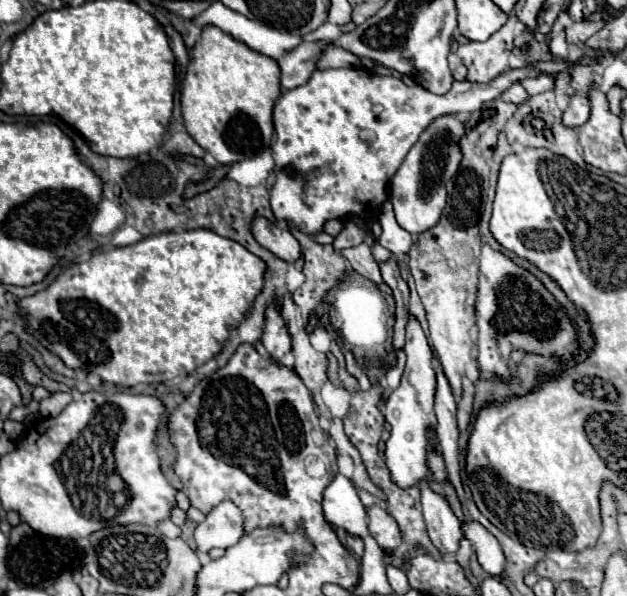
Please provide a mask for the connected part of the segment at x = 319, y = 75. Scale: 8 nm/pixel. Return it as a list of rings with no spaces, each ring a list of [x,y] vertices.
[[[538,61],[538,63],[528,63],[528,65],[524,65],[522,69],[514,69],[514,71],[506,73],[506,77],[496,77],[494,81],[490,81],[490,83],[486,83],[486,85],[476,85],[476,83],[470,83],[470,81],[464,81],[464,83],[454,81],[452,89],[450,89],[448,93],[444,93],[444,95],[434,95],[434,93],[430,93],[428,89],[424,89],[424,87],[420,87],[420,85],[410,85],[410,87],[408,87],[406,83],[402,83],[402,81],[396,79],[396,77],[380,77],[380,75],[374,75],[374,73],[362,69],[362,67],[318,69],[318,71],[314,71],[314,75],[310,77],[310,81],[308,81],[306,85],[300,85],[300,87],[296,87],[296,89],[292,89],[292,91],[286,91],[284,95],[278,97],[278,101],[276,101],[276,105],[274,105],[274,129],[276,129],[276,137],[278,137],[278,139],[276,139],[276,143],[272,145],[276,185],[272,187],[272,193],[270,193],[270,205],[272,205],[272,211],[274,211],[276,219],[278,219],[278,221],[290,221],[294,227],[300,227],[300,225],[304,223],[300,229],[302,229],[304,233],[308,233],[308,235],[316,235],[318,231],[322,231],[320,227],[322,227],[324,221],[328,221],[328,219],[342,219],[342,217],[350,217],[350,215],[354,215],[354,217],[364,217],[364,219],[376,217],[376,215],[380,213],[382,203],[388,199],[388,185],[390,185],[388,181],[392,179],[392,175],[396,173],[396,169],[398,169],[400,163],[404,161],[404,157],[406,157],[406,153],[410,151],[410,147],[418,141],[420,133],[422,133],[436,117],[440,117],[440,115],[456,115],[456,118],[464,123],[470,118],[472,111],[476,111],[476,109],[478,109],[482,103],[486,103],[486,101],[498,99],[498,97],[504,93],[504,89],[508,89],[512,83],[522,81],[524,77],[538,77],[540,73],[542,73],[542,75],[552,75],[552,73],[568,71],[570,65],[572,65],[572,61]]]

